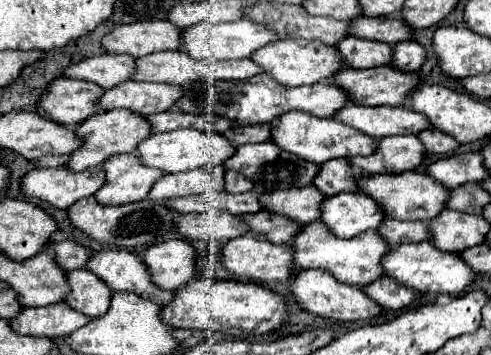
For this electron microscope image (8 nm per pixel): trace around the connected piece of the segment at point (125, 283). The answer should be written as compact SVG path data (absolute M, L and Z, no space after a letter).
M98 250L88 258L88 268L96 274L110 290L128 290L136 292L142 298L164 306L172 300L172 292L160 290L150 282L150 274L144 262L128 250Z

